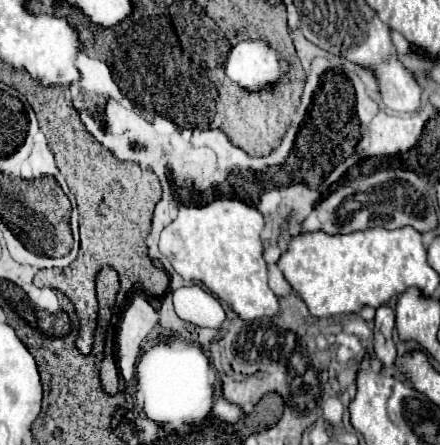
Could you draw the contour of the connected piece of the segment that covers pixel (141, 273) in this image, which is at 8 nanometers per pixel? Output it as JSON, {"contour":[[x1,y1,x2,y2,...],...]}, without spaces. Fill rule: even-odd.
{"contour":[[31,80,31,88,25,90,23,94,27,94,27,100,31,102,39,126,45,132,47,140,49,140,49,148,55,154,55,162,57,168,61,170,61,174,65,176,69,190,75,194,77,198,77,208,79,208,79,224,81,224,81,250,77,254,77,258,71,262,71,266,67,268,49,268,49,270,39,270,35,274,35,286,49,286,55,288,59,292,63,292,65,296,69,296,69,300,75,306,75,312,79,316,81,328,77,334,77,348,81,354,89,354,91,346,93,346,93,334,95,334,95,324,97,324,97,300,95,300,95,274,103,268,103,266,111,266,119,272,119,280,121,280,121,294,131,294,133,290,143,288,145,294,149,296,163,296,169,290,169,276,163,268,157,268,151,258,147,256,147,246,145,246,145,236,151,230,151,218,153,218,153,208,161,198,161,184,159,178,155,176,155,172,151,170,143,170,139,164,135,162,121,162,113,156,113,152,107,152,107,148,103,148,103,144,99,144,89,132,87,128,83,128,83,122,79,120,77,110,73,108,71,102,71,92,65,88,57,88,57,86,43,86,37,80]]}

